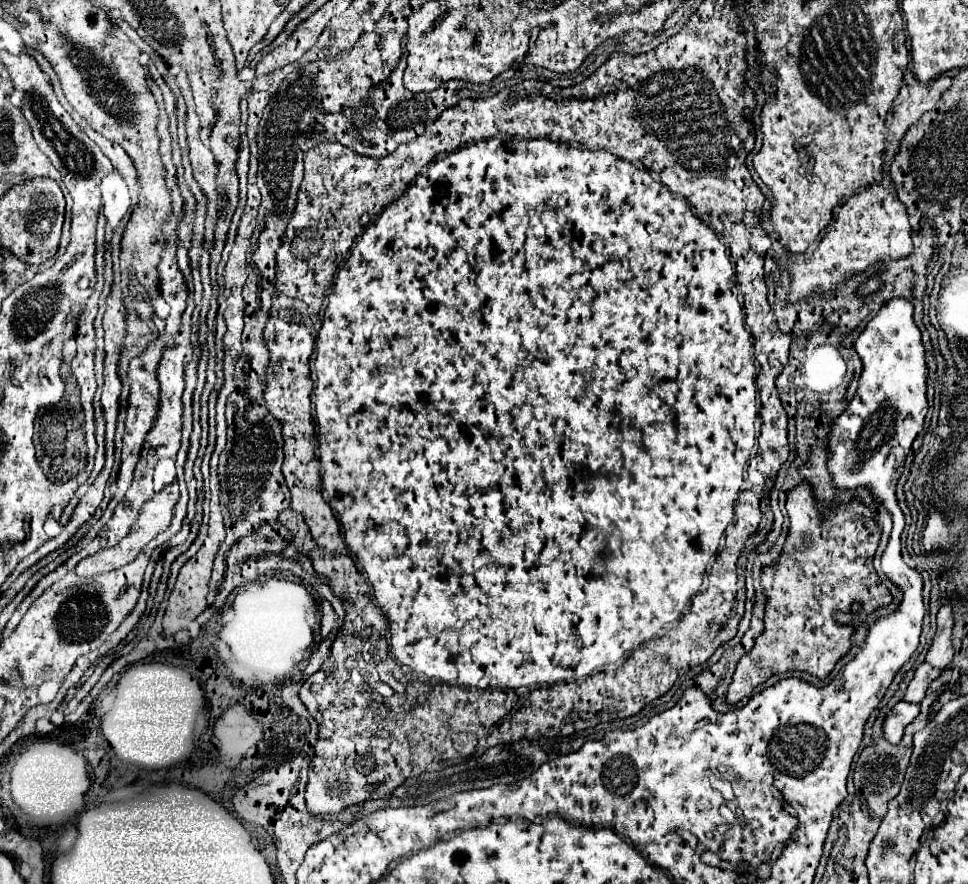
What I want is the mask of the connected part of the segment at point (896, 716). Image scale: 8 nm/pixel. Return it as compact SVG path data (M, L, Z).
M897 702L891 712L887 714L883 722L883 732L885 740L889 744L897 744L903 738L903 730L907 724L913 722L913 718L919 714L919 704L907 704L907 702Z

